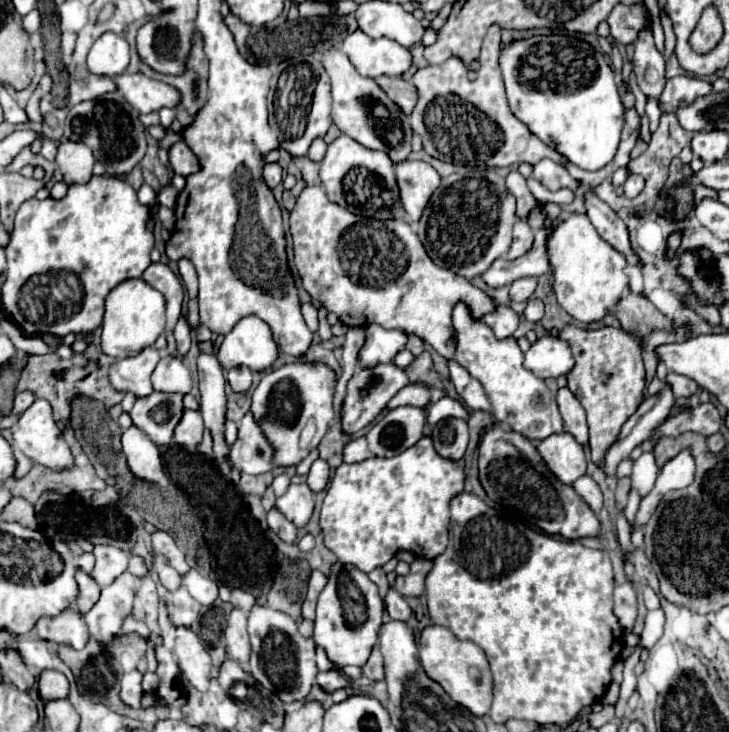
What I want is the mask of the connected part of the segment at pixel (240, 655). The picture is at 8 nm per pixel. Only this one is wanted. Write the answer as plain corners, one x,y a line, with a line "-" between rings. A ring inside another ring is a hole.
235,607
229,615
229,623
225,629
225,643
227,643
227,653
229,657
247,663
251,645
247,637
247,613
241,607

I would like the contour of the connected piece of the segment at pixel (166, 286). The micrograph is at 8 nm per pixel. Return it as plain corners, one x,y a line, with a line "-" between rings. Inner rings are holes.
151,263
145,273
143,279
157,291
163,293
165,297
165,307
167,307
167,327
165,327
165,339
167,339
167,353
173,357
179,357
181,361
185,361
183,355
177,353
177,345
175,345
175,337
173,337
173,325
179,321
181,317
181,307
183,307
183,299
185,299
185,289
179,281
179,277
163,263

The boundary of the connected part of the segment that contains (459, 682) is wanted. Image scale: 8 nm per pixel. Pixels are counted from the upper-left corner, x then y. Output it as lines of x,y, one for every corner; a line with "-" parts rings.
429,625
421,633
421,663
429,679
437,681
445,693
457,701
459,705
467,707
473,715
485,715
491,707
491,671
487,657
479,645
473,641
461,641
457,639
447,627
441,625

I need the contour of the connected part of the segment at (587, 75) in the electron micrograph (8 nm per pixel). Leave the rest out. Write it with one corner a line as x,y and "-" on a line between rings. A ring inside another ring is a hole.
537,35
507,45
501,51
499,65
513,115
545,145
585,171
597,171
613,159
621,139
625,109
603,53
577,37
-
531,53
535,53
533,59
529,57

